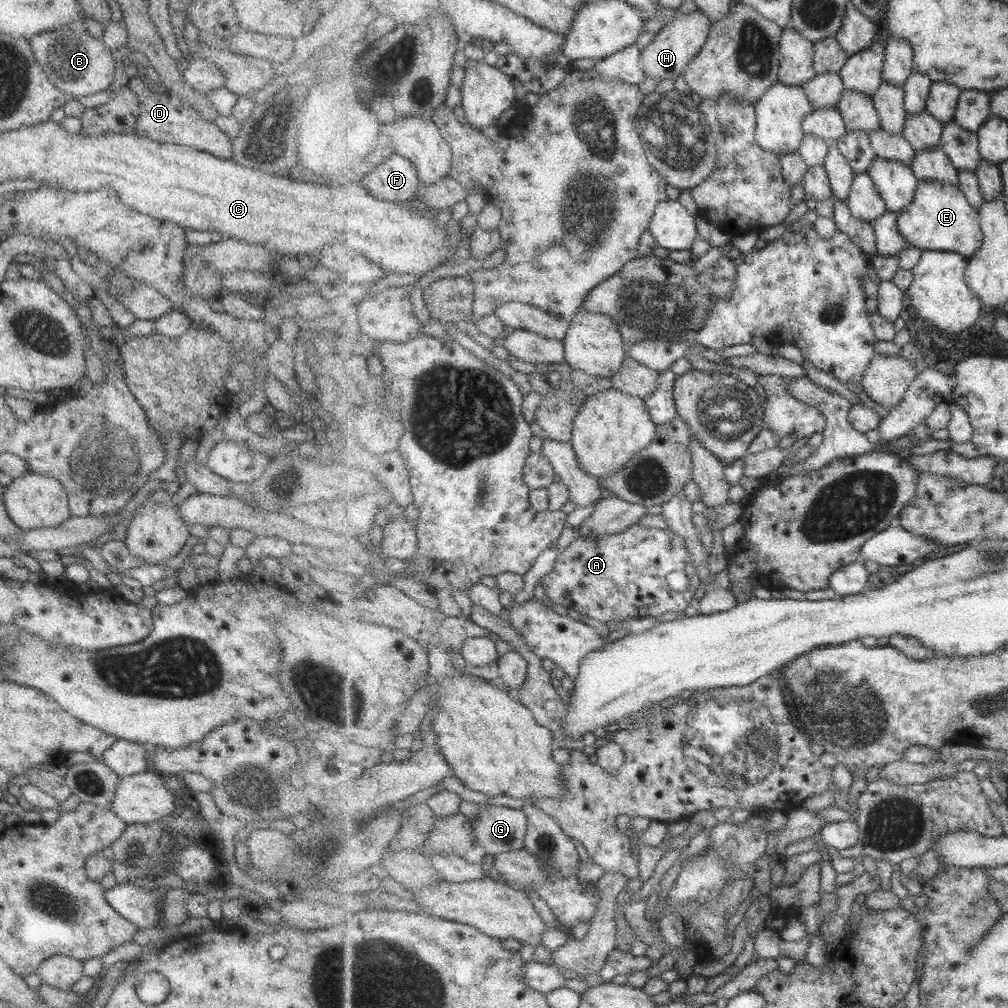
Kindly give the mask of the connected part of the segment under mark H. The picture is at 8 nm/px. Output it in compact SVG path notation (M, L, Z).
M701 10L681 14L680 17L666 24L655 36L654 41L642 50L643 66L647 78L660 82L661 80L677 78L686 73L687 66L694 61L695 55L703 50L709 34L711 34L712 20Z

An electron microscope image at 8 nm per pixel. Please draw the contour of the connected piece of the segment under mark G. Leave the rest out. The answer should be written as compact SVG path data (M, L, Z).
M481 806L481 814L470 819L475 837L486 852L494 856L523 849L529 826L527 814L507 806Z

